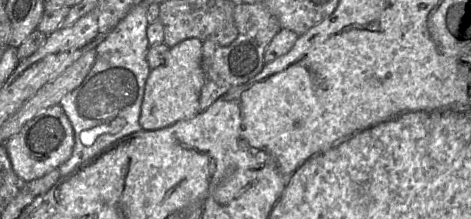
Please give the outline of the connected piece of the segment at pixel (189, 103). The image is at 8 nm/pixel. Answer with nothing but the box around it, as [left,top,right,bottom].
[139,39,204,131]

